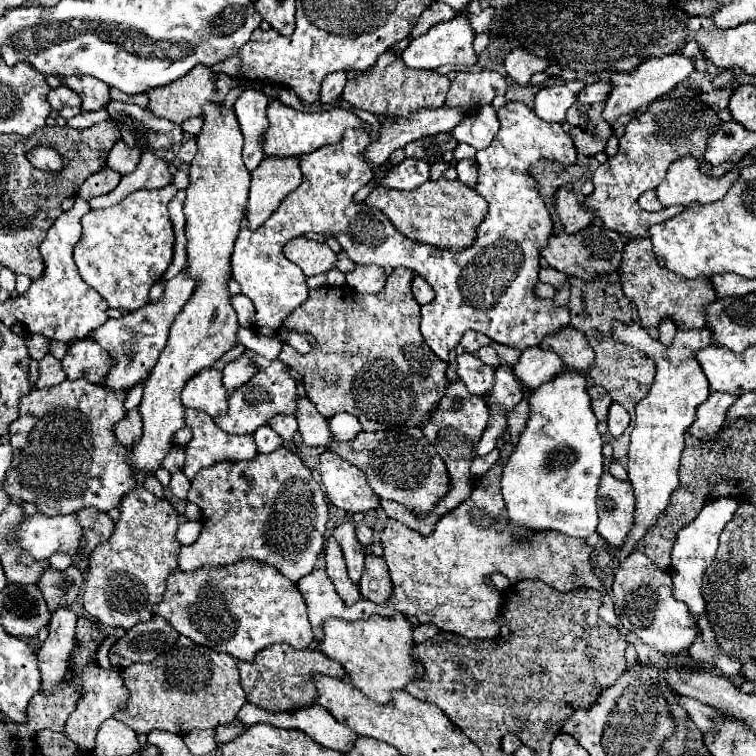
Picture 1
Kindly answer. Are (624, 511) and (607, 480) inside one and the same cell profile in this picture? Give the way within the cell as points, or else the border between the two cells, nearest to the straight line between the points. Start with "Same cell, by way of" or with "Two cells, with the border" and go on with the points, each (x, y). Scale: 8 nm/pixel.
Same cell, by way of (621, 494)

